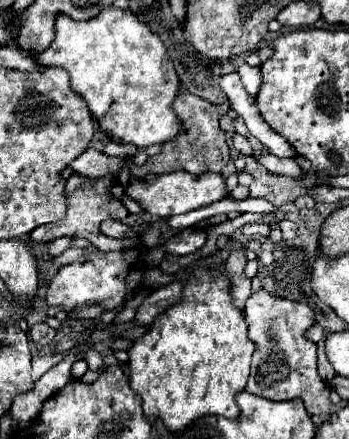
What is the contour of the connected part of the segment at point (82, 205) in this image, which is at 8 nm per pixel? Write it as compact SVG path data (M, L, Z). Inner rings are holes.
M73 175L69 181L67 181L67 199L69 199L69 209L67 209L67 217L65 221L57 223L57 225L45 225L45 227L37 227L29 239L33 243L49 243L51 239L57 239L57 237L83 237L87 241L91 241L93 245L101 245L101 231L99 231L99 225L101 221L105 219L119 219L123 221L127 217L127 207L115 199L113 195L109 195L107 187L115 183L113 177L103 177L103 179L87 179L83 175Z

